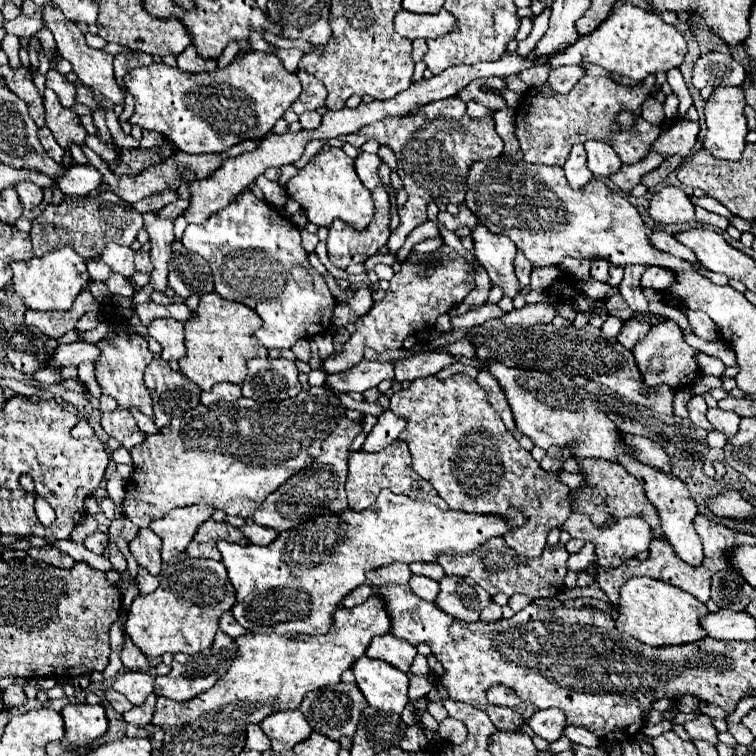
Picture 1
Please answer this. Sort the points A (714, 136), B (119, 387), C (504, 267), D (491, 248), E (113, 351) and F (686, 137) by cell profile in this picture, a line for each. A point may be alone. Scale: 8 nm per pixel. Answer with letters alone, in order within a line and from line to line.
A
B E
C D
F

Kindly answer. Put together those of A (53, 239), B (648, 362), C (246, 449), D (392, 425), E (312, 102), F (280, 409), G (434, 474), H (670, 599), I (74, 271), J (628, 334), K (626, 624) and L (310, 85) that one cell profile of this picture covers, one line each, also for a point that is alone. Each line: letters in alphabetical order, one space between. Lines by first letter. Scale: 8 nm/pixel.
A
B
C F
D
E L
G
H K
I
J

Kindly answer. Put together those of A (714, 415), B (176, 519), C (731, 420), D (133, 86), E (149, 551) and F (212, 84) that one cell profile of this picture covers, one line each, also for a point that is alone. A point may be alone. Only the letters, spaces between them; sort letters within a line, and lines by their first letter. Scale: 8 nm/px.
A C
B
D F
E

